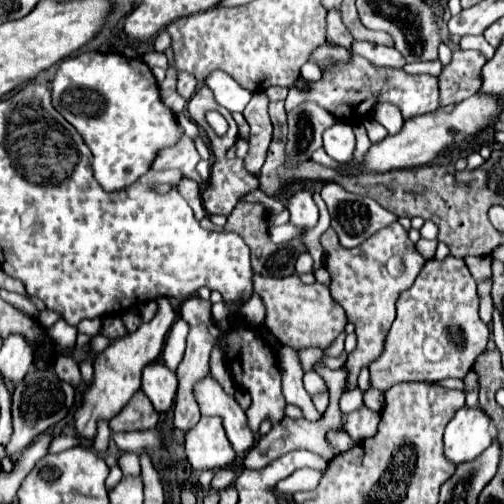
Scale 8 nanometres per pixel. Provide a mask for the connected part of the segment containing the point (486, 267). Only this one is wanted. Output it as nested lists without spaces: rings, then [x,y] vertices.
[[[465,256],[465,262],[467,262],[467,266],[469,266],[469,270],[477,282],[491,276],[491,256],[483,256],[483,258]]]

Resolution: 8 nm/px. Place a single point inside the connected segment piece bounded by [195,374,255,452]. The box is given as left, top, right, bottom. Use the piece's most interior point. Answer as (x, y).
(212, 401)

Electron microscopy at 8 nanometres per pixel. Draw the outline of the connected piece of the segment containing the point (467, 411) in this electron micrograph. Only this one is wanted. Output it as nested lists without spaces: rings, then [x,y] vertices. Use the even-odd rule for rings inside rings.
[[[463,406],[445,428],[445,456],[455,462],[475,460],[493,442],[493,422],[481,408]]]

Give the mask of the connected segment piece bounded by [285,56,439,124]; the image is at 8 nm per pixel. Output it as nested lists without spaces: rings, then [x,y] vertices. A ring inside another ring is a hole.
[[[353,56],[351,62],[341,64],[335,60],[325,60],[319,66],[329,66],[329,72],[323,74],[321,82],[313,82],[311,90],[307,94],[301,94],[299,90],[291,88],[289,96],[285,100],[285,110],[295,108],[303,100],[313,100],[319,106],[327,108],[331,114],[335,114],[343,122],[359,122],[363,116],[367,116],[375,104],[379,102],[391,102],[397,104],[403,118],[419,116],[437,110],[439,106],[439,86],[435,76],[411,76],[403,70],[391,70],[391,68],[375,68],[361,56]]]

